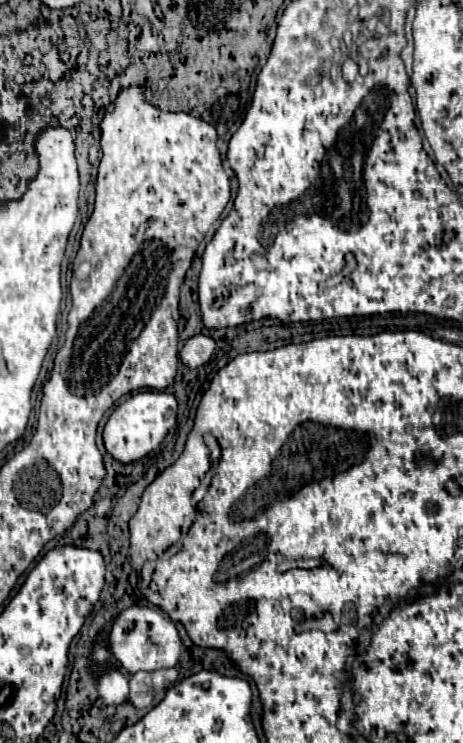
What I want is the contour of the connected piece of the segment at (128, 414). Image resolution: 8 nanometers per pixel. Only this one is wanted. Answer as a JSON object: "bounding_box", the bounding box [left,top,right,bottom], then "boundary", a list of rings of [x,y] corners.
{"bounding_box":[102,392,176,464],"boundary":[[[166,392],[132,394],[112,412],[112,416],[104,426],[102,438],[104,438],[106,452],[120,464],[136,462],[148,456],[150,452],[154,452],[174,424],[176,424],[176,398],[172,394],[166,394]]]}

